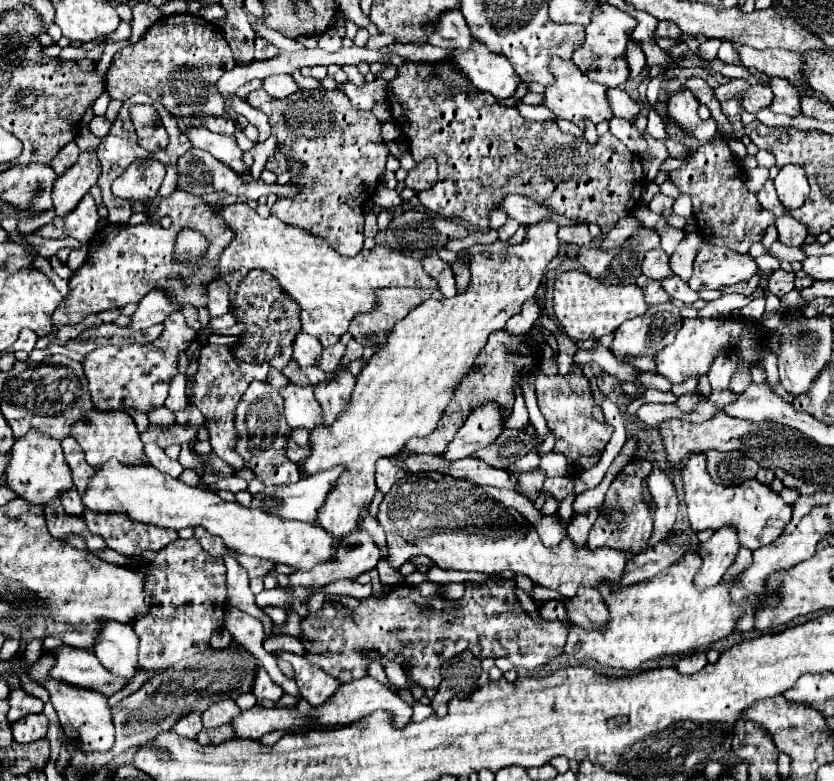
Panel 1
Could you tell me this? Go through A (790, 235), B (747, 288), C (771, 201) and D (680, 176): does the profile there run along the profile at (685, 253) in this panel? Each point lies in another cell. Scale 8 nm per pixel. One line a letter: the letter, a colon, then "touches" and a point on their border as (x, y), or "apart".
A: apart
B: apart
C: apart
D: touches (700, 234)

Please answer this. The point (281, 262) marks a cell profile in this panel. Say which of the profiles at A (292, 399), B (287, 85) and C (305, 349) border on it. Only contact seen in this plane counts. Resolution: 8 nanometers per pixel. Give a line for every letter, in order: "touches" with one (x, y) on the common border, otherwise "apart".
A: apart
B: apart
C: touches (310, 334)

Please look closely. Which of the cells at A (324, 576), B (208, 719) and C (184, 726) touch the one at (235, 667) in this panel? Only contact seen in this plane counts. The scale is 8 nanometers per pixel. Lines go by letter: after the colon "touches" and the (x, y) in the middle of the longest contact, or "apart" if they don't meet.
A: apart
B: touches (217, 701)
C: touches (185, 715)

